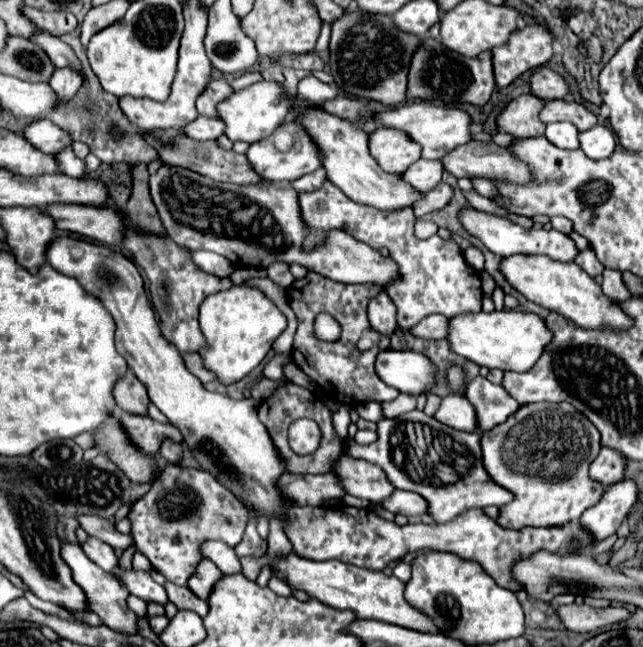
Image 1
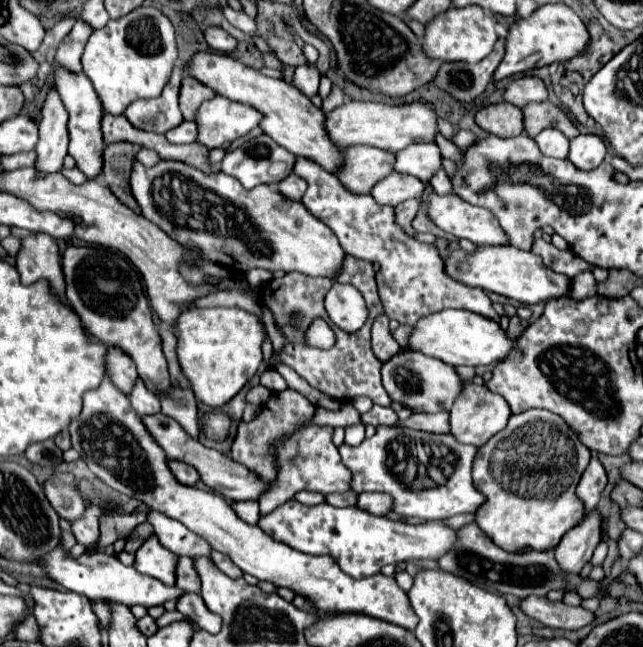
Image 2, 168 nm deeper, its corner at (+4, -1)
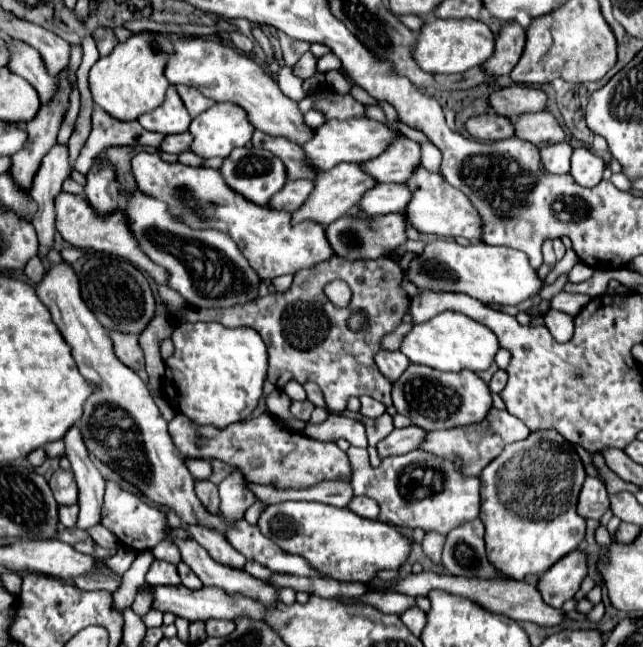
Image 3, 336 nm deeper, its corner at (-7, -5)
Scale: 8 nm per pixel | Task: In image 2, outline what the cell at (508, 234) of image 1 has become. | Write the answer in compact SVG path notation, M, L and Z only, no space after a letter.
M429 193L427 217L445 233L469 239L475 245L507 245L497 219L483 207L469 205L457 195Z

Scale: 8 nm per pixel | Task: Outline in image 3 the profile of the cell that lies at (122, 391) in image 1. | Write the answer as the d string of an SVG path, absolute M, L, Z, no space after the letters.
M111 331L109 335L112 339L116 357L126 367L130 367L132 371L144 369L144 355L142 355L142 349L138 345L138 337L136 335L124 335L124 333L118 331Z

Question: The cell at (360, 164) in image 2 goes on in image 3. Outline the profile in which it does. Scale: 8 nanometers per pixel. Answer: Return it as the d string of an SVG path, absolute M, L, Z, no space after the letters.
M344 163L344 165L336 165L332 167L328 173L320 173L314 181L314 191L308 197L308 201L302 205L302 209L292 213L294 221L304 221L304 219L312 219L318 221L322 225L328 225L344 215L350 213L350 209L356 207L356 201L360 201L360 197L372 189L372 185L376 185L378 181L372 181L372 177L368 177L368 173L364 173L364 169L360 169L360 163Z

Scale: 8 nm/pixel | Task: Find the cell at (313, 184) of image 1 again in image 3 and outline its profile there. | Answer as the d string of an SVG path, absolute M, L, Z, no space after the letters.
M298 179L298 181L288 181L284 185L282 191L278 191L268 205L272 205L274 209L284 209L284 211L294 211L300 209L304 205L304 201L310 197L312 193L312 181L306 179Z

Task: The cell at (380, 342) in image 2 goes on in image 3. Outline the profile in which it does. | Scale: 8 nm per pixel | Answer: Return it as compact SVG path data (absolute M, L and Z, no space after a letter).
M382 349L376 353L376 365L390 381L396 381L406 371L410 361L400 351L384 351Z

